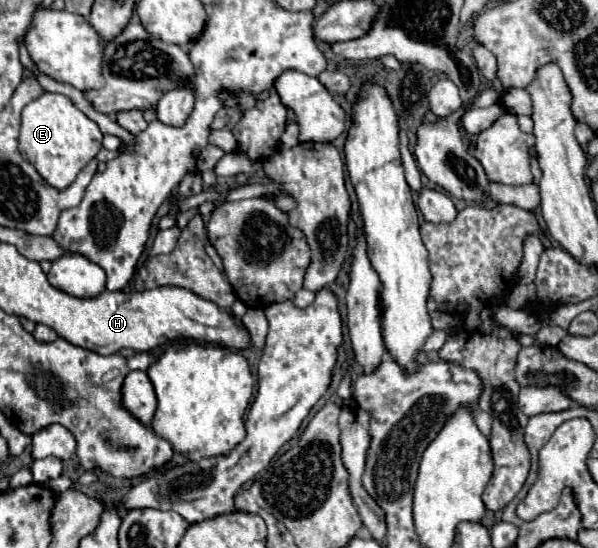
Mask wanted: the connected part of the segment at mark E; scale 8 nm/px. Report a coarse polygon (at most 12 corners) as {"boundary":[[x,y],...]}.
{"boundary":[[68,97],[22,111],[18,147],[66,189],[96,157],[102,131]]}

